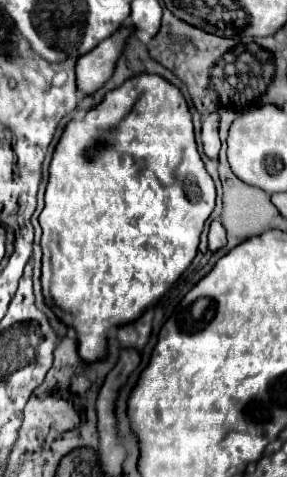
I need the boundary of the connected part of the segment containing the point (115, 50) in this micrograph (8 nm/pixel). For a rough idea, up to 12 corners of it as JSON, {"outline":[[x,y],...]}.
{"outline":[[128,31],[78,57],[76,83],[92,95],[112,77]]}

